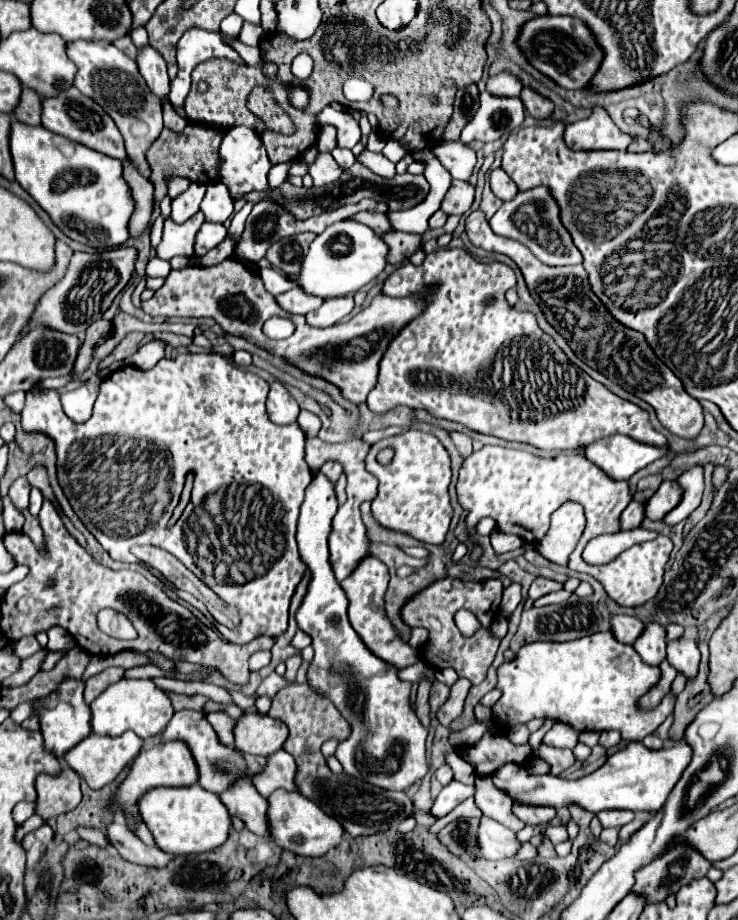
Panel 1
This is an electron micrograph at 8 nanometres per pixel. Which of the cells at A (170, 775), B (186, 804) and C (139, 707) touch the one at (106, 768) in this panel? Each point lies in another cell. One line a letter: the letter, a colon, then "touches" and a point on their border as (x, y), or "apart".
A: touches (135, 757)
B: apart
C: touches (120, 734)

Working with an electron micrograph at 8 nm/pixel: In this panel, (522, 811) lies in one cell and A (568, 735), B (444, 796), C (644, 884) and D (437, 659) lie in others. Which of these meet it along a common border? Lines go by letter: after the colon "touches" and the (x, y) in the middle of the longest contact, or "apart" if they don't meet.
A: apart
B: apart
C: apart
D: apart

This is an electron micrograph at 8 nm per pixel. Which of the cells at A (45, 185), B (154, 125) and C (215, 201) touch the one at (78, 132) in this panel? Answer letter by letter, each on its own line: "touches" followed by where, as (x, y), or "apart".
A: touches (80, 143)
B: touches (106, 113)
C: apart

